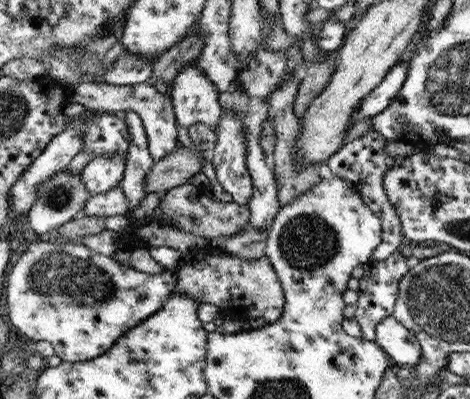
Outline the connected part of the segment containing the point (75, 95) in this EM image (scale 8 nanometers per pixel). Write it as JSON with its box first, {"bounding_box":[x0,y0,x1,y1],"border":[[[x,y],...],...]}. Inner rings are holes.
{"bounding_box":[65,81,179,162],"border":[[[94,81],[82,82],[72,89],[71,95],[65,102],[67,105],[77,103],[83,105],[86,109],[123,116],[124,112],[136,112],[142,119],[148,140],[148,148],[155,162],[162,160],[179,146],[179,136],[176,128],[177,120],[173,112],[171,99],[168,93],[159,94],[156,87],[148,82],[133,85],[113,85]]]}

